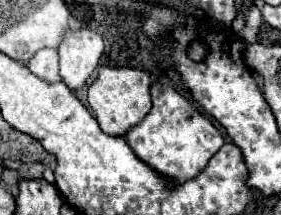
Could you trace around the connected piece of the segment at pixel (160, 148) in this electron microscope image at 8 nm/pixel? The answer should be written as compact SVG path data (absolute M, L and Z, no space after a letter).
M155 82L151 86L151 96L153 108L133 130L129 130L129 134L125 134L125 140L153 170L161 172L173 182L185 182L207 166L209 158L225 144L225 140L221 132L175 88Z

